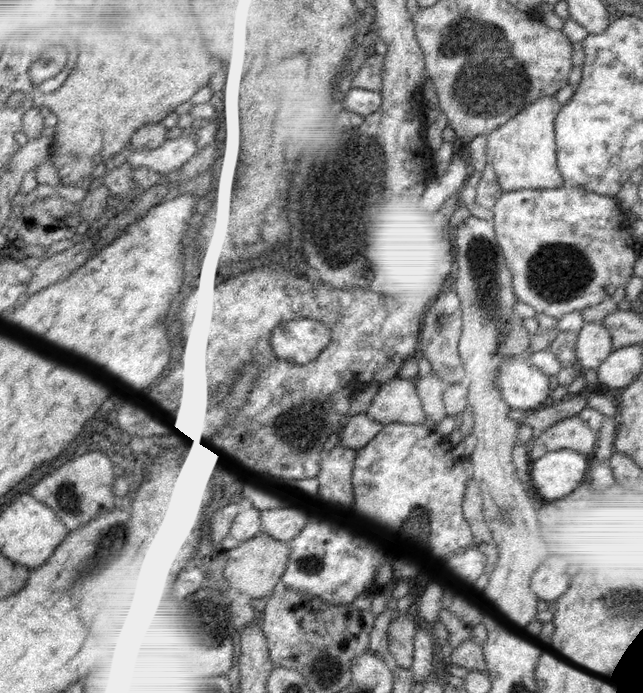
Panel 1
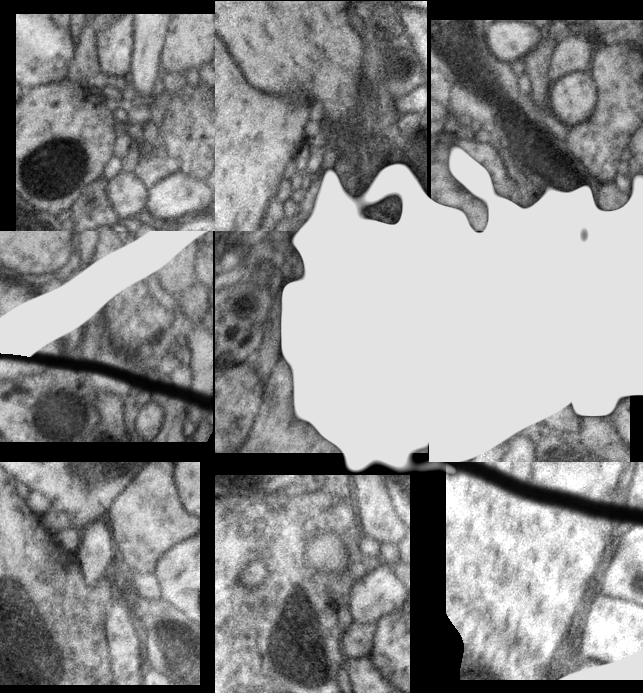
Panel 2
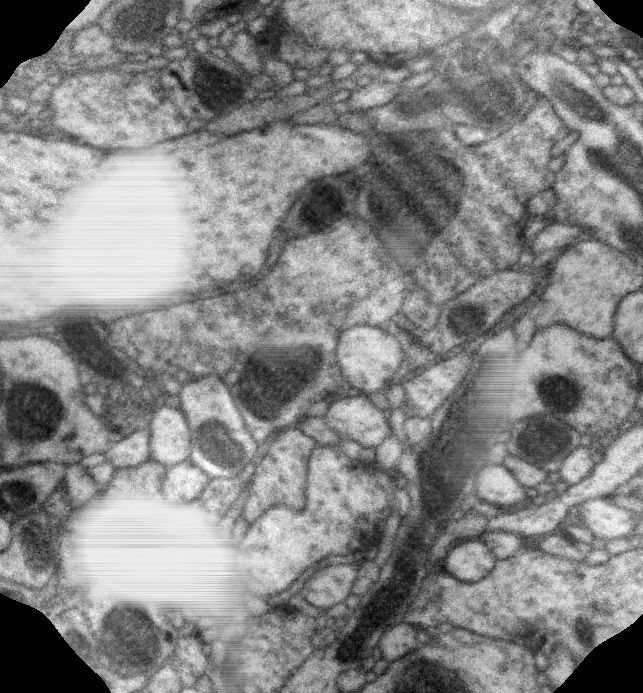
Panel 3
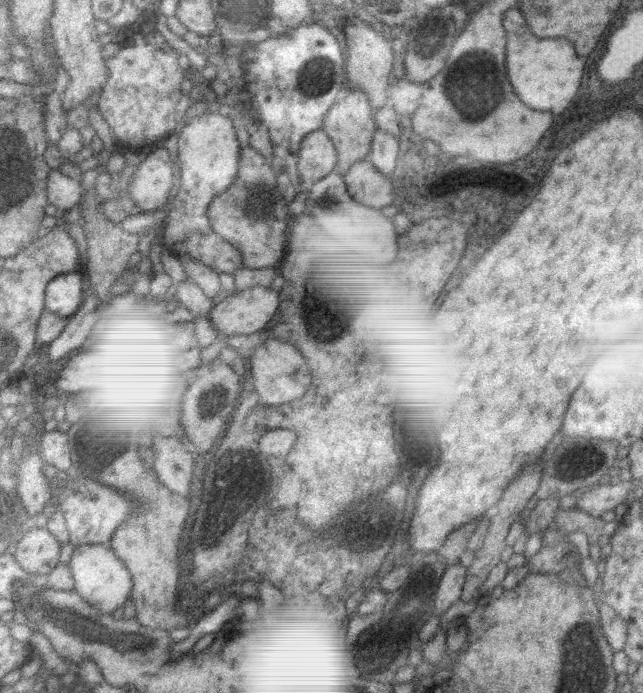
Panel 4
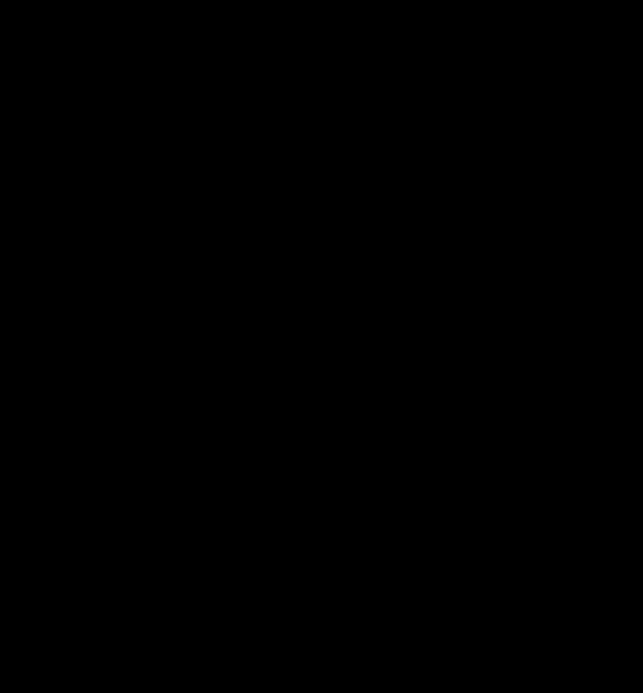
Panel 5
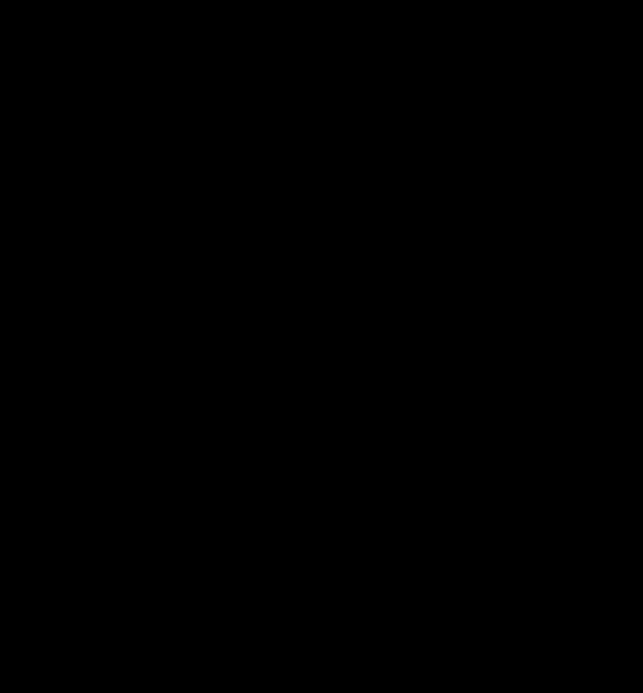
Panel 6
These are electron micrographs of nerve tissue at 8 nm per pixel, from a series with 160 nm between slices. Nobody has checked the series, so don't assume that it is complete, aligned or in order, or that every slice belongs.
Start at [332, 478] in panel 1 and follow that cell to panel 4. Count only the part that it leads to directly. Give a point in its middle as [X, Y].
[251, 215]

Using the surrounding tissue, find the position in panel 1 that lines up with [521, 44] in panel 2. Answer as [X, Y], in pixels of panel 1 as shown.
[541, 402]

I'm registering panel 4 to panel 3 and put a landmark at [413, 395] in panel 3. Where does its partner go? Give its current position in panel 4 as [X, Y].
[222, 376]

